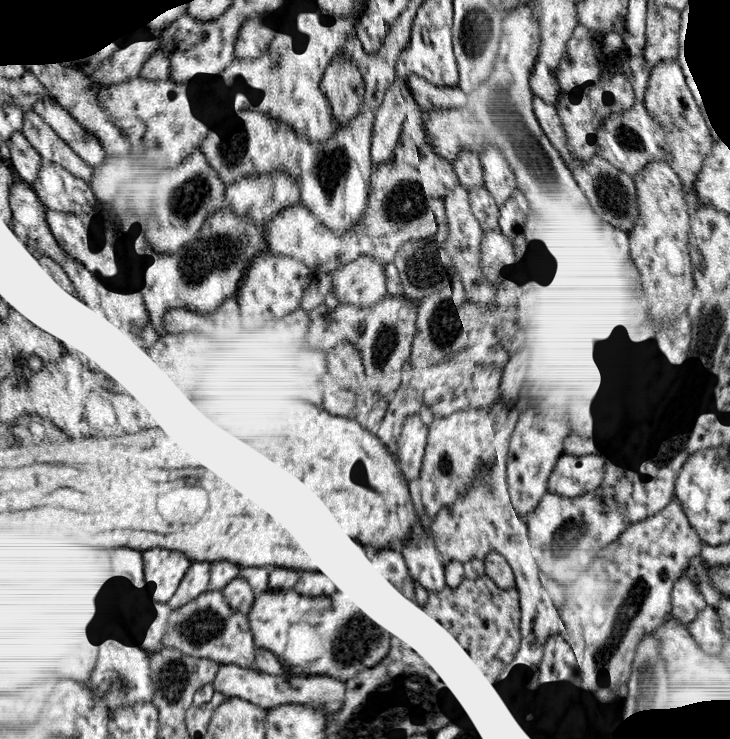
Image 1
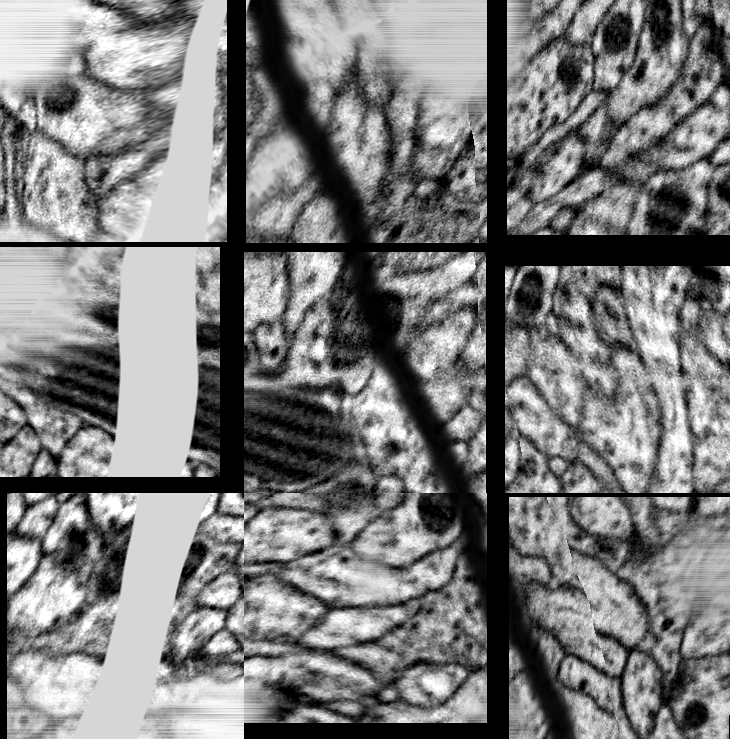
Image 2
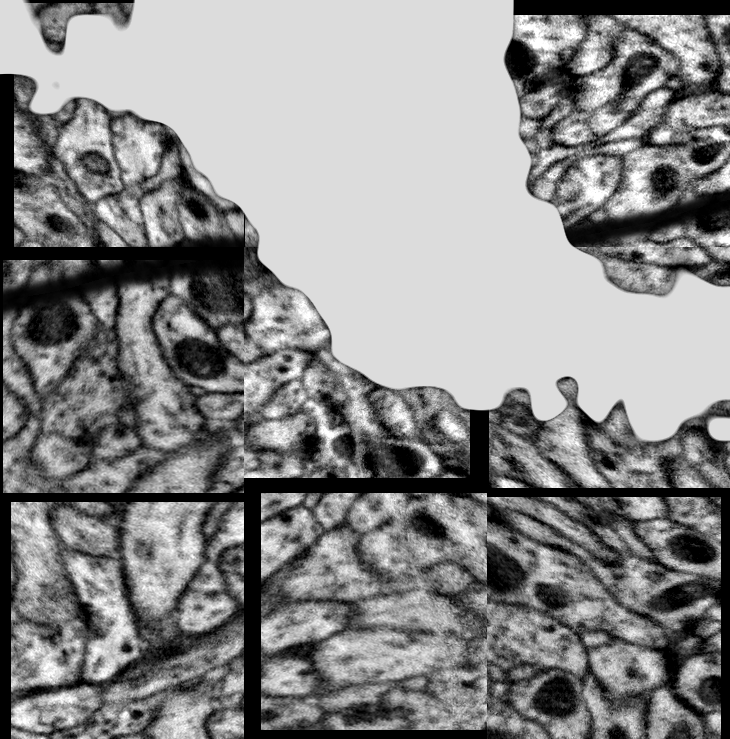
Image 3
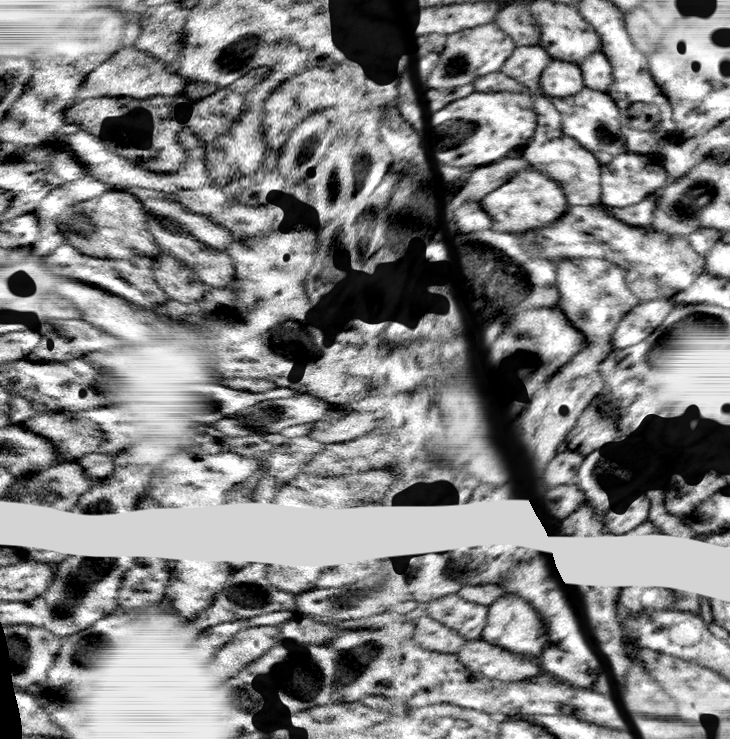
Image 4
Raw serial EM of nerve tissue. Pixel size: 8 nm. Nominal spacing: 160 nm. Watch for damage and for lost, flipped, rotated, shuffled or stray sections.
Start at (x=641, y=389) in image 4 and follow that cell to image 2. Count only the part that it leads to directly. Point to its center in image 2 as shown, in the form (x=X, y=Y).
(x=430, y=684)

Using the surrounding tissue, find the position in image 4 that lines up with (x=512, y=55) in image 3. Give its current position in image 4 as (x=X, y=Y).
(x=237, y=48)

